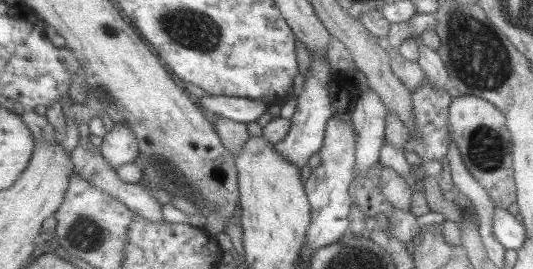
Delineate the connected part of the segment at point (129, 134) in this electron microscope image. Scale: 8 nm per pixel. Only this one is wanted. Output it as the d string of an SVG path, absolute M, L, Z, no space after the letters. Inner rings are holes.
M115 124L101 146L105 157L114 167L135 162L140 156L140 138L130 124Z

